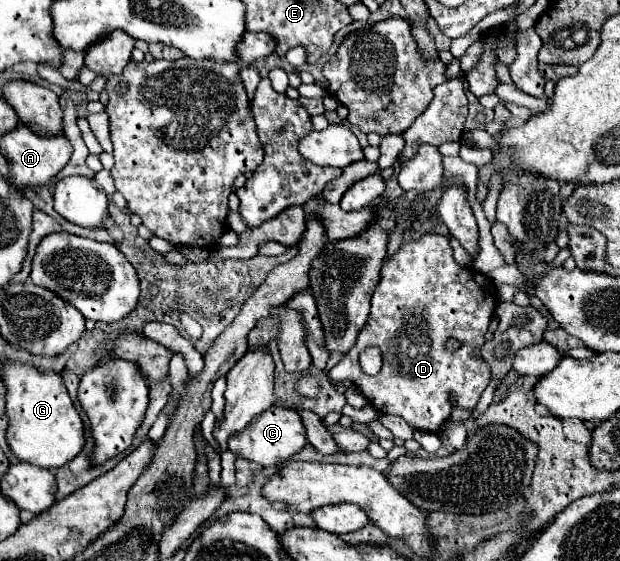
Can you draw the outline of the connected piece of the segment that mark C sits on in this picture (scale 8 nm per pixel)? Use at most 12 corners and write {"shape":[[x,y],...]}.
{"shape":[[269,407],[229,451],[263,467],[307,445],[295,409]]}

